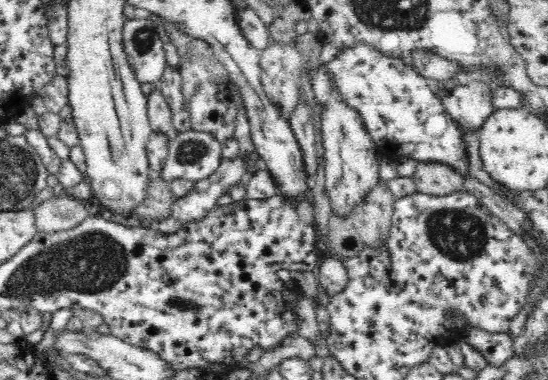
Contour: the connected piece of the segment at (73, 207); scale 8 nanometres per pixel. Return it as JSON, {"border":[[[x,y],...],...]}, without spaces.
{"border":[[[63,193],[45,199],[37,207],[32,207],[32,212],[37,230],[51,234],[80,225],[94,209],[90,204]]]}

